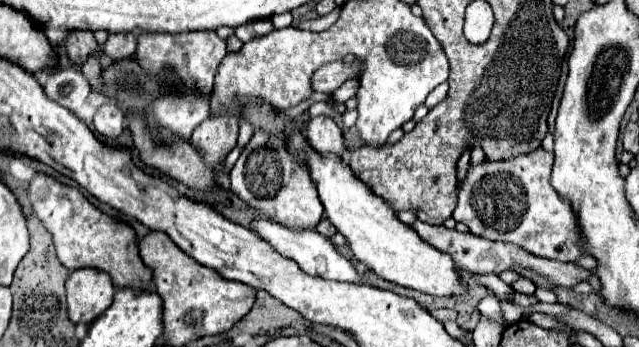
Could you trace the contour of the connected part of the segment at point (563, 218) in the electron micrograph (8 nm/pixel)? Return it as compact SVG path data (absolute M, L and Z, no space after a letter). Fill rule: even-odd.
M542 147L530 155L520 155L510 161L484 161L476 167L468 169L468 177L458 189L458 205L454 209L454 219L468 225L468 229L476 235L482 235L492 241L508 241L516 243L532 255L556 259L556 261L576 261L582 257L582 249L578 247L578 225L570 205L558 197L558 193L550 185L552 171L552 153L546 153Z

